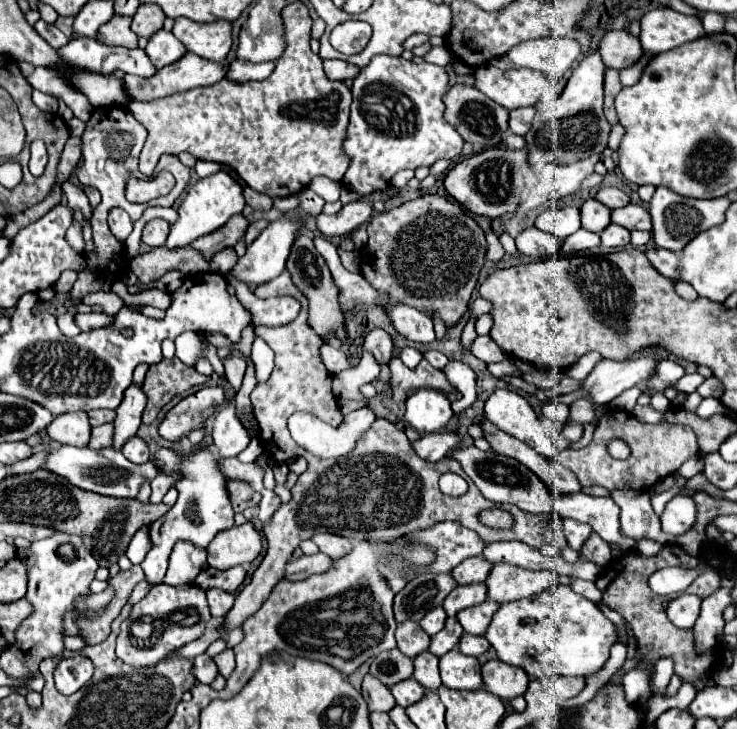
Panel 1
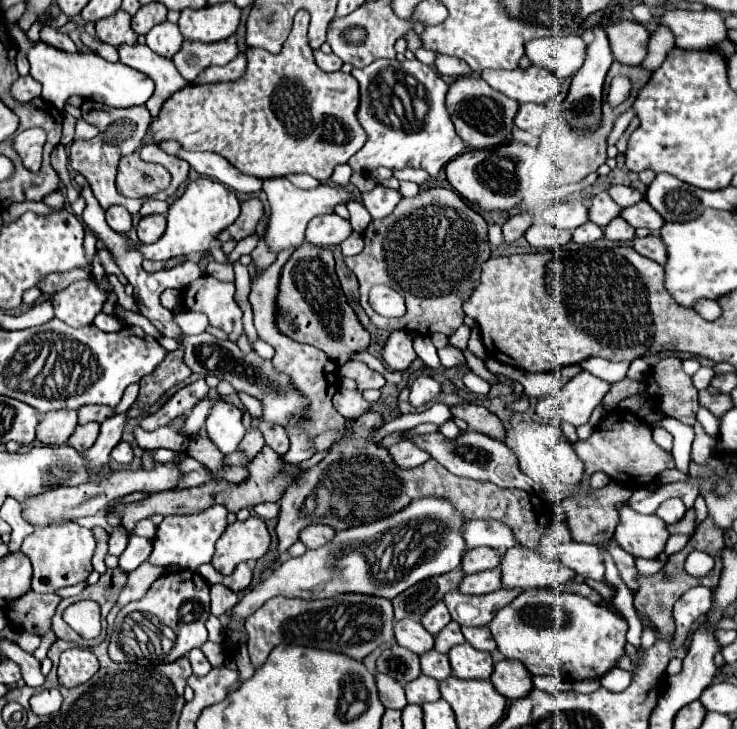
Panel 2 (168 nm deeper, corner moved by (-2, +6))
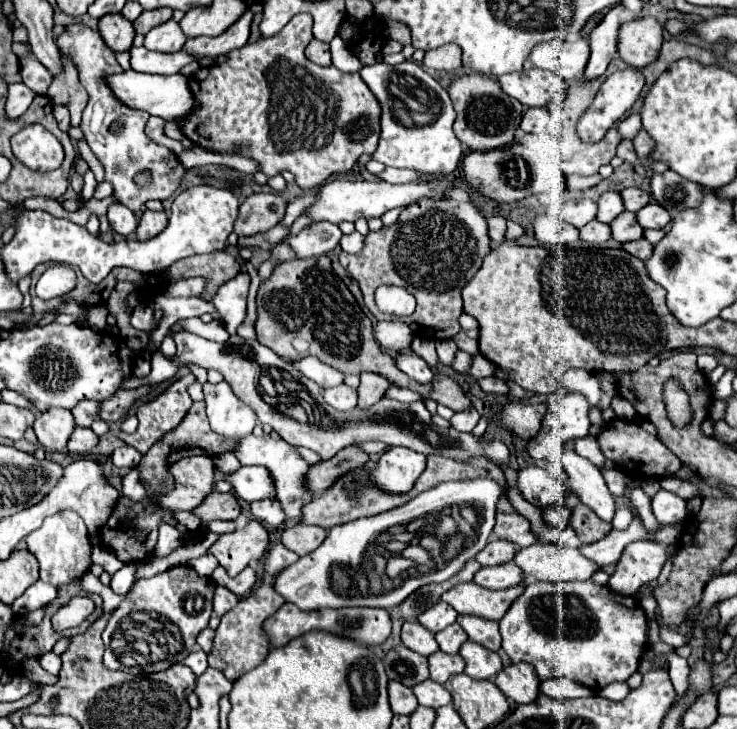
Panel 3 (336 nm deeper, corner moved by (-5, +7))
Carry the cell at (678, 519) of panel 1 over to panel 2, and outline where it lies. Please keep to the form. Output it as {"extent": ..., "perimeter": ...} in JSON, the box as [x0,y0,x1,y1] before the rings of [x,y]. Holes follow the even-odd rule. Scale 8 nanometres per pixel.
{"extent":[655,499,685,525],"perimeter":[[[667,499],[657,507],[655,515],[663,519],[667,525],[671,525],[671,523],[677,523],[685,515],[685,505],[681,499]]]}

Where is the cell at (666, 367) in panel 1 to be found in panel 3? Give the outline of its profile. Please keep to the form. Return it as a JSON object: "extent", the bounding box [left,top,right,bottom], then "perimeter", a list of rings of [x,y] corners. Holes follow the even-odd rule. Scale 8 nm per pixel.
{"extent":[698,354,718,374],"perimeter":[[[700,354],[698,356],[698,368],[704,372],[704,374],[708,374],[710,370],[714,370],[718,366],[718,362],[716,362],[716,356],[714,354]]]}

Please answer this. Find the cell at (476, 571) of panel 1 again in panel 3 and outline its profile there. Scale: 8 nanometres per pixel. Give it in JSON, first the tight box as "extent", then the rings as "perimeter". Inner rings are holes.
{"extent":[476,540,516,566],"perimeter":[[[490,540],[478,554],[476,554],[476,562],[480,562],[480,566],[498,566],[514,560],[516,554],[516,546],[512,542],[506,540]]]}

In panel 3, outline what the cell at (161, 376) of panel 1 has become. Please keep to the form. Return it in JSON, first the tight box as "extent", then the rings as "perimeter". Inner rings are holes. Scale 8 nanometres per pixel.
{"extent":[100,384,154,422],"perimeter":[[[146,384],[140,386],[136,390],[120,390],[118,398],[112,398],[110,402],[102,402],[100,404],[100,418],[106,422],[118,422],[122,420],[134,406],[134,402],[142,396],[148,396],[152,392],[154,384]]]}

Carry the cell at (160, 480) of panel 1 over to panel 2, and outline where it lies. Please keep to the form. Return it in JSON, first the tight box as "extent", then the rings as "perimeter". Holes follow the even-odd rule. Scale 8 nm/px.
{"extent":[253,503,279,519],"perimeter":[[[265,503],[265,505],[257,505],[257,507],[253,507],[253,513],[257,515],[257,517],[261,517],[261,519],[275,519],[277,515],[279,515],[279,505],[275,503]]]}

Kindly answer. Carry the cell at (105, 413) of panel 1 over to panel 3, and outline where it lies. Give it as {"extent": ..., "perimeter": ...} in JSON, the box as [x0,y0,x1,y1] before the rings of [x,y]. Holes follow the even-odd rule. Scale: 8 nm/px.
{"extent":[72,400,100,426],"perimeter":[[[82,400],[72,408],[72,414],[76,418],[76,426],[92,426],[94,420],[100,418],[98,414],[100,404],[94,400]]]}

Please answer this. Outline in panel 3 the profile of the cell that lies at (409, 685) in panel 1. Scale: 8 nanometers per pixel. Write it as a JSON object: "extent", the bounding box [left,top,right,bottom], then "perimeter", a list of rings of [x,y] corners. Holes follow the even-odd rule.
{"extent":[412,678,452,708],"perimeter":[[[430,678],[420,682],[420,684],[416,684],[412,688],[412,692],[418,698],[418,704],[430,706],[430,708],[440,708],[440,706],[446,706],[446,704],[452,702],[450,692],[442,684],[438,684],[438,682],[430,680]]]}

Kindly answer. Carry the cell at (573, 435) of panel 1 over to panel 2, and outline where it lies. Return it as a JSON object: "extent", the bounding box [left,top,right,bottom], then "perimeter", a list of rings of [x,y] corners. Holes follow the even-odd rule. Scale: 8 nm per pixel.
{"extent":[559,371,609,427],"perimeter":[[[581,371],[577,377],[567,381],[559,393],[561,409],[563,409],[561,421],[571,423],[573,427],[585,425],[593,409],[603,401],[607,391],[609,391],[609,383],[587,371]]]}

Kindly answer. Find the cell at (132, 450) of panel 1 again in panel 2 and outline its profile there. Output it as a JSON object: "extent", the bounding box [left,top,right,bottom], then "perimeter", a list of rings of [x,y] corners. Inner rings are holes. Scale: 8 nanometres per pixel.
{"extent":[111,443,133,465],"perimeter":[[[117,443],[115,449],[111,451],[111,459],[119,465],[127,465],[133,461],[133,449],[129,443]]]}

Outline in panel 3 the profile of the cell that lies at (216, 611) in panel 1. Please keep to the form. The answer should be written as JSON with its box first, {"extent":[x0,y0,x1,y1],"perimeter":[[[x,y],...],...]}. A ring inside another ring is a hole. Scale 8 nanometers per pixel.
{"extent":[214,586,240,616],"perimeter":[[[216,586],[216,594],[214,594],[214,612],[218,616],[224,616],[228,610],[232,610],[236,604],[240,602],[240,598],[230,592],[228,588],[222,588],[222,586]]]}

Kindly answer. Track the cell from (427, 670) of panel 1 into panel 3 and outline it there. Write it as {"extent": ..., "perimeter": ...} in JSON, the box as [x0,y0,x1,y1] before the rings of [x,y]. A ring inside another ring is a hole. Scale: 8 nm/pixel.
{"extent":[428,652,464,684],"perimeter":[[[434,652],[432,656],[428,656],[428,664],[430,664],[430,678],[444,684],[450,676],[454,674],[462,674],[464,670],[464,662],[460,654],[444,654],[444,652]]]}

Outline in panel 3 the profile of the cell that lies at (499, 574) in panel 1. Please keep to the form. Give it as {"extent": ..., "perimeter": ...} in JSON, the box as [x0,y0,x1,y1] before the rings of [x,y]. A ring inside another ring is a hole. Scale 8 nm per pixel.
{"extent":[514,542,598,582],"perimeter":[[[538,542],[518,550],[514,562],[524,572],[526,580],[546,582],[588,580],[598,570],[598,566],[584,558],[578,548],[548,542]]]}

